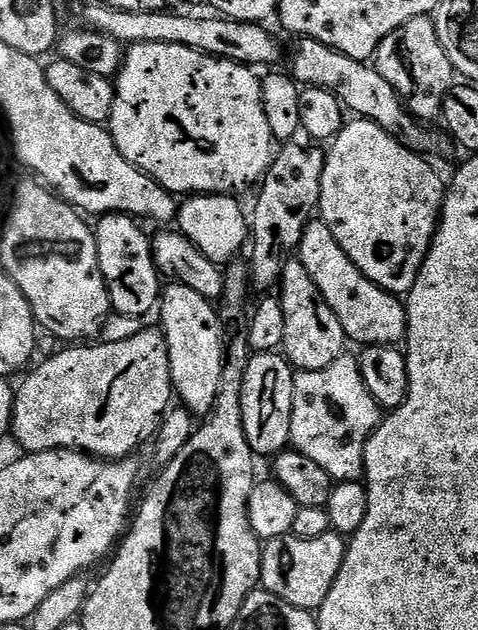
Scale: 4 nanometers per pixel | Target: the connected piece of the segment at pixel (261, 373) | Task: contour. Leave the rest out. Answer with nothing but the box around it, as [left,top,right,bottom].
[242,353,296,457]

